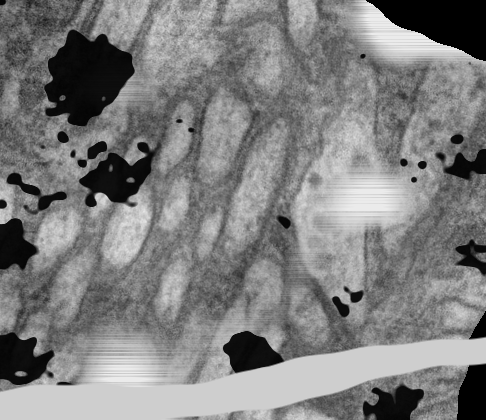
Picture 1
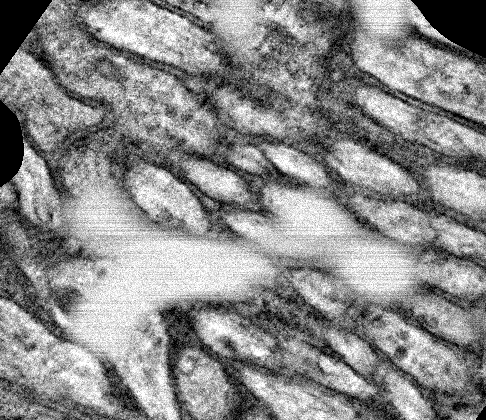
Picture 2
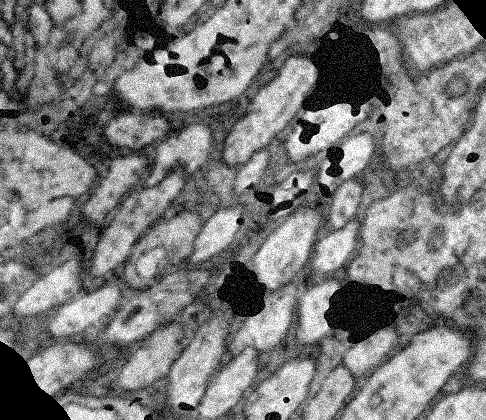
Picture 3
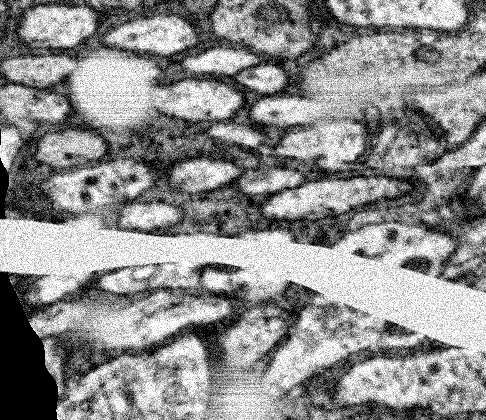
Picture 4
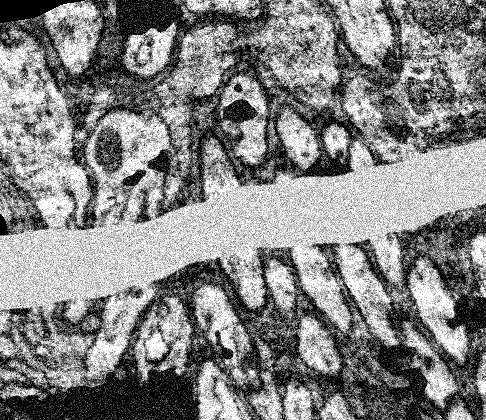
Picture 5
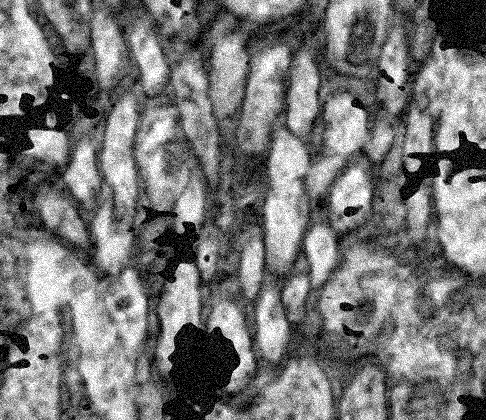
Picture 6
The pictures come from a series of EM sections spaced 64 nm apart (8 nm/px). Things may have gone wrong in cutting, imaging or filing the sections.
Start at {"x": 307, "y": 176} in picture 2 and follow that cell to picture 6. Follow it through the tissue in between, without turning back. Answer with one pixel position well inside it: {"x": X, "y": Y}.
{"x": 322, "y": 248}

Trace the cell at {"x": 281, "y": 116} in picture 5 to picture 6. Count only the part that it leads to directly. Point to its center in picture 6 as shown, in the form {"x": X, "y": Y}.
{"x": 274, "y": 332}

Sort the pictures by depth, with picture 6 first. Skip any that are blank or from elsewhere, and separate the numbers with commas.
6, 3, 1, 4, 2, 5

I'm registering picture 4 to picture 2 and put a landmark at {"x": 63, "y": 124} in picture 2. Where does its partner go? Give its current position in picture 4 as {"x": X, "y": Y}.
{"x": 438, "y": 118}

